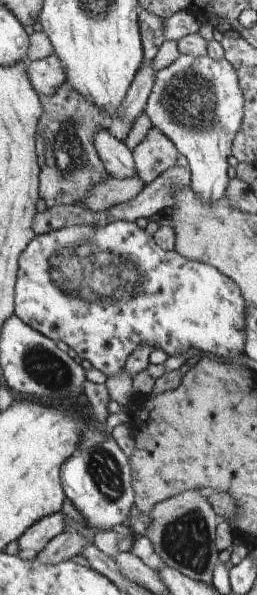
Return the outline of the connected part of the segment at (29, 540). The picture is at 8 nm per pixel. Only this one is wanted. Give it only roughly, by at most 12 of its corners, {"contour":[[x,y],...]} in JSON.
{"contour":[[62,512],[32,525],[18,539],[17,556],[35,560],[65,531]]}

